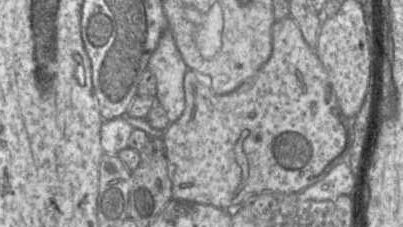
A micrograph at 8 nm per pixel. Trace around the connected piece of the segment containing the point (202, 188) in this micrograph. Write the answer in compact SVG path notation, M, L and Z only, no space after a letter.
M291 16L275 21L272 27L272 53L269 60L252 78L244 82L236 90L224 95L215 94L198 73L188 69L184 77L184 93L185 109L183 114L177 121L170 123L163 134L165 155L172 182L172 200L208 204L227 211L233 211L239 208L248 196L263 192L299 193L324 178L336 165L343 163L344 157L350 152L354 141L353 120L348 120L341 113L336 94L325 68L315 51L304 40L299 26Z

